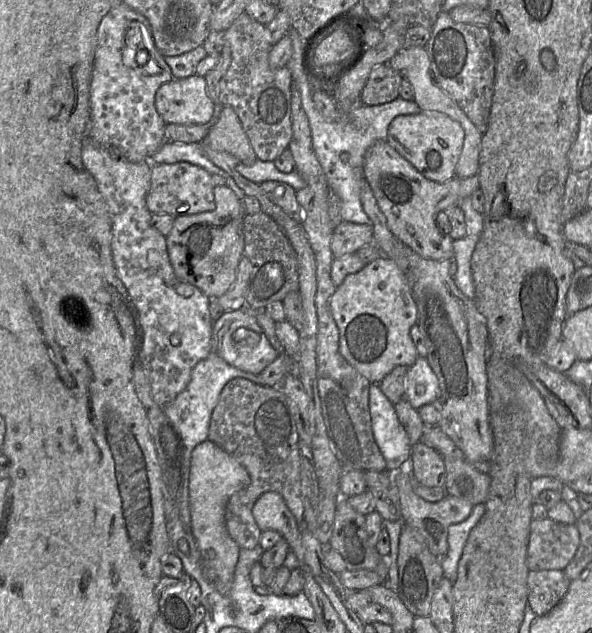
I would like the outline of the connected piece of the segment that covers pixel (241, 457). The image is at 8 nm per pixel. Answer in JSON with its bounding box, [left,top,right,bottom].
[208,378,303,549]

